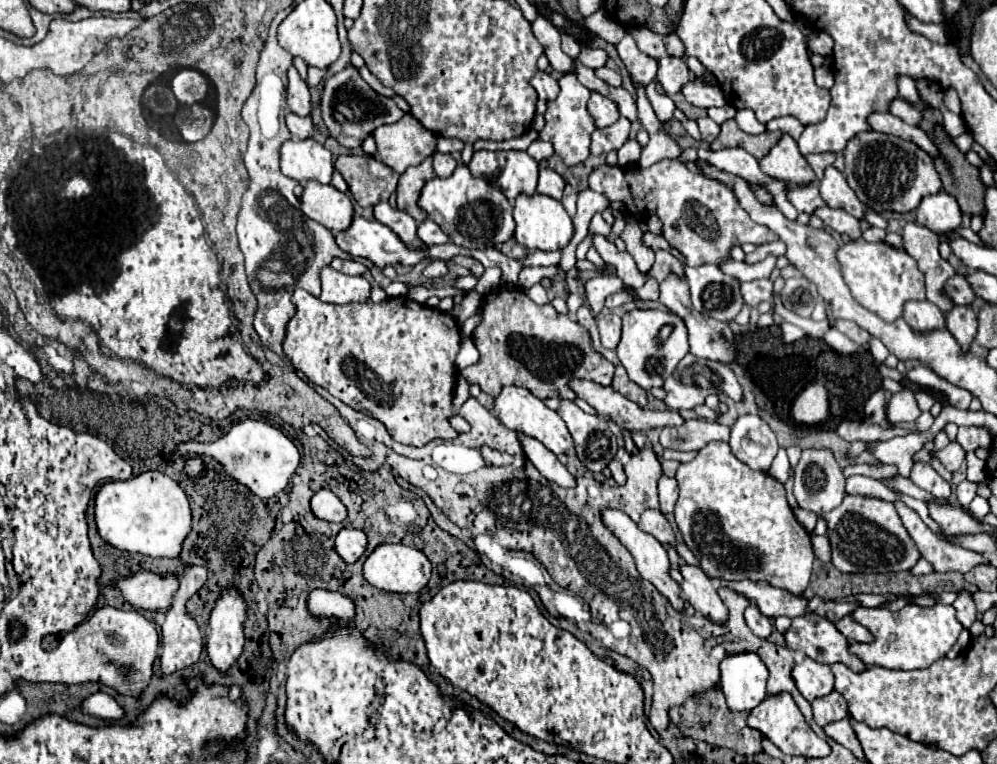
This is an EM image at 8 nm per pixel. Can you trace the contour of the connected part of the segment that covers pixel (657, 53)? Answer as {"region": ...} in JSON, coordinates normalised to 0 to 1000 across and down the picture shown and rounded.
{"region":[[[635,35],[633,38],[633,46],[637,48],[637,56],[639,62],[649,69],[651,75],[655,77],[661,77],[661,75],[667,75],[669,67],[667,67],[667,59],[665,59],[665,48],[659,46],[657,41],[649,38],[649,35]]]}

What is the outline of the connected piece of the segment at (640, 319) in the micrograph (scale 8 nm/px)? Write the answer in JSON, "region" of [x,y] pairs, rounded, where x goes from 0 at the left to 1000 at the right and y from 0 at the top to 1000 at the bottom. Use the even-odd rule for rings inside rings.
{"region":[[[635,404],[625,412],[625,441],[619,452],[619,467],[629,483],[631,496],[651,512],[655,507],[663,507],[665,499],[673,493],[681,473],[691,462],[689,441],[689,428],[677,410],[663,404]]]}

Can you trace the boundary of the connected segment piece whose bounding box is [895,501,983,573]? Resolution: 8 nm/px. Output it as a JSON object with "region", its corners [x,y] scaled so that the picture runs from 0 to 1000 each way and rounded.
{"region":[[[898,656],[900,671],[906,682],[906,690],[910,692],[912,703],[918,708],[922,724],[926,732],[930,732],[938,747],[964,747],[970,750],[974,742],[984,737],[984,726],[958,716],[944,703],[940,703],[922,677],[922,671],[914,664],[910,664],[906,656]]]}

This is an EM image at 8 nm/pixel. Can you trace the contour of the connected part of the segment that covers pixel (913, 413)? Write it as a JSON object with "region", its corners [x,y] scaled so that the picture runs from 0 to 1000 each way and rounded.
{"region":[[[908,509],[906,514],[898,514],[892,525],[892,551],[896,556],[900,554],[906,554],[908,548],[910,551],[916,551],[924,543],[922,533],[920,533],[920,525],[916,520],[916,514],[912,509]]]}

